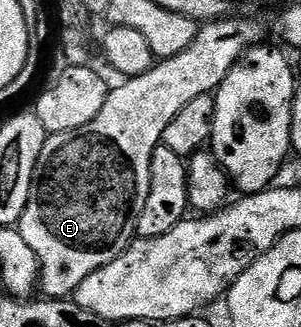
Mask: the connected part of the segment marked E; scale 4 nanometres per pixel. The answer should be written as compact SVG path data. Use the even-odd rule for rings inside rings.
M237 16L204 22L198 28L195 43L191 43L187 51L179 51L179 55L158 60L143 75L122 80L118 89L110 88L103 111L99 111L99 115L95 115L87 127L46 136L43 151L39 151L39 159L35 163L27 207L19 222L23 239L27 239L27 247L35 251L41 264L39 289L46 298L72 298L87 275L106 265L134 240L137 220L143 211L143 203L147 203L151 187L151 155L161 144L167 123L171 123L171 119L175 119L175 115L179 115L179 111L183 111L191 99L199 99L199 95L216 94L223 79L227 79L227 71L231 66L246 51L266 40L265 29L255 18Z

